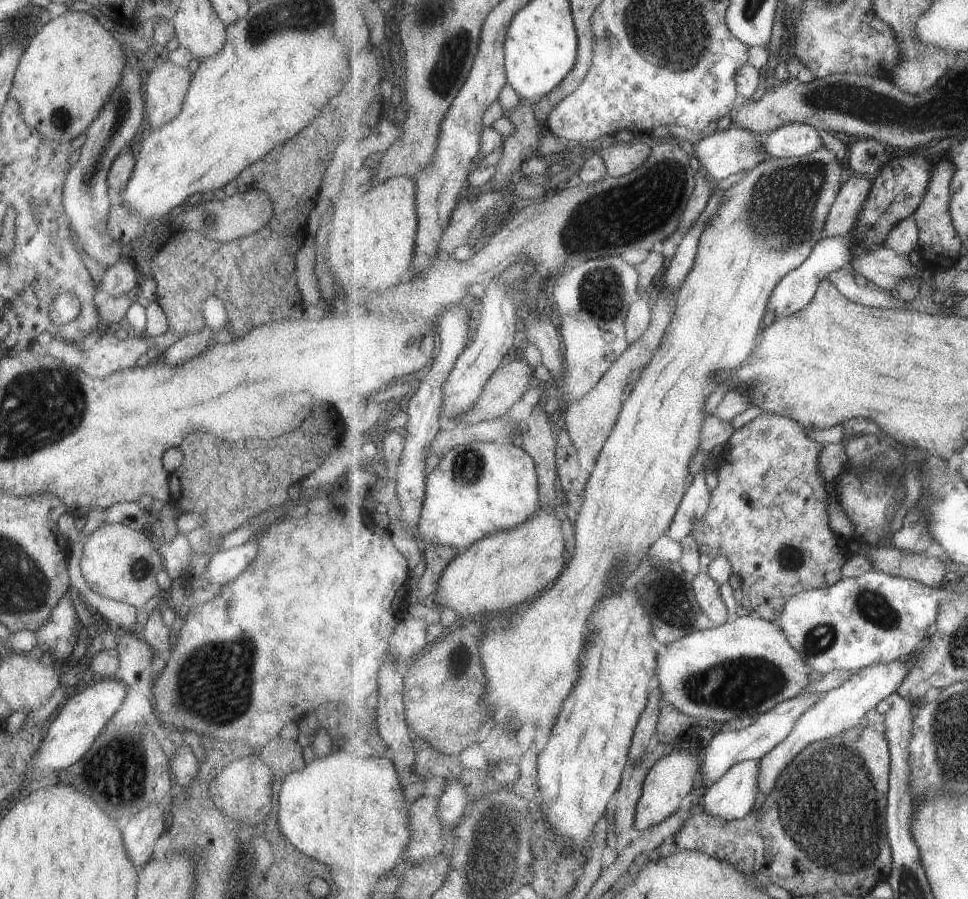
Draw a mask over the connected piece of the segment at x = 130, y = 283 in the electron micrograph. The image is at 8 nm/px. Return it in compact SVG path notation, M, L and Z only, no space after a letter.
M131 259L107 267L101 281L101 290L109 297L120 294L134 295L140 275Z

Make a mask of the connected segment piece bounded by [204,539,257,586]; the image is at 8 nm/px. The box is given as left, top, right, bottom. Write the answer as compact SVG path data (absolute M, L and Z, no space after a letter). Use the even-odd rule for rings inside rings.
M256 539L245 541L224 551L213 552L204 570L207 585L214 583L221 586L233 580L242 570L245 570L247 564L256 556L256 552Z

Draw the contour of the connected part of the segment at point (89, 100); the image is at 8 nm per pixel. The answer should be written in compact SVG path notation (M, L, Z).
M65 11L51 16L25 43L8 96L19 103L27 126L65 144L97 118L121 80L125 58L123 46L95 17L85 11Z

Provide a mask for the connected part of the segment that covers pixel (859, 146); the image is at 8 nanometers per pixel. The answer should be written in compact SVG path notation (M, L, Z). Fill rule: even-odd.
M862 139L853 143L848 149L850 173L872 178L890 162L887 148L875 139Z

